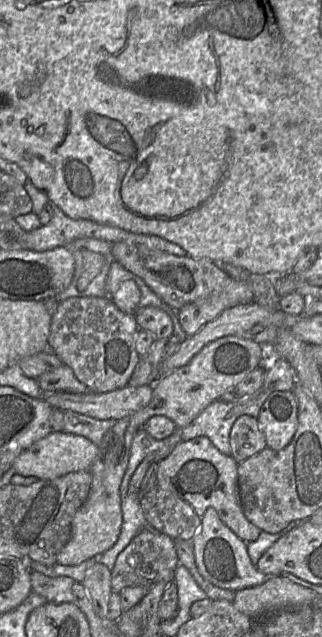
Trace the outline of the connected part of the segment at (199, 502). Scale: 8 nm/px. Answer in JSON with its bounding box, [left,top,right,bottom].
[157,436,261,541]

